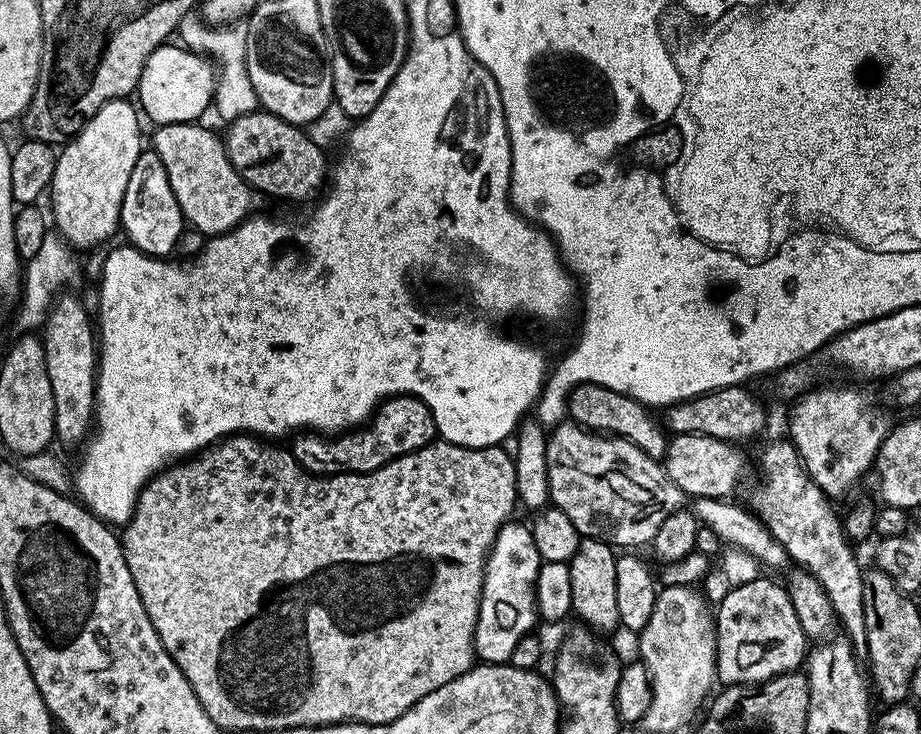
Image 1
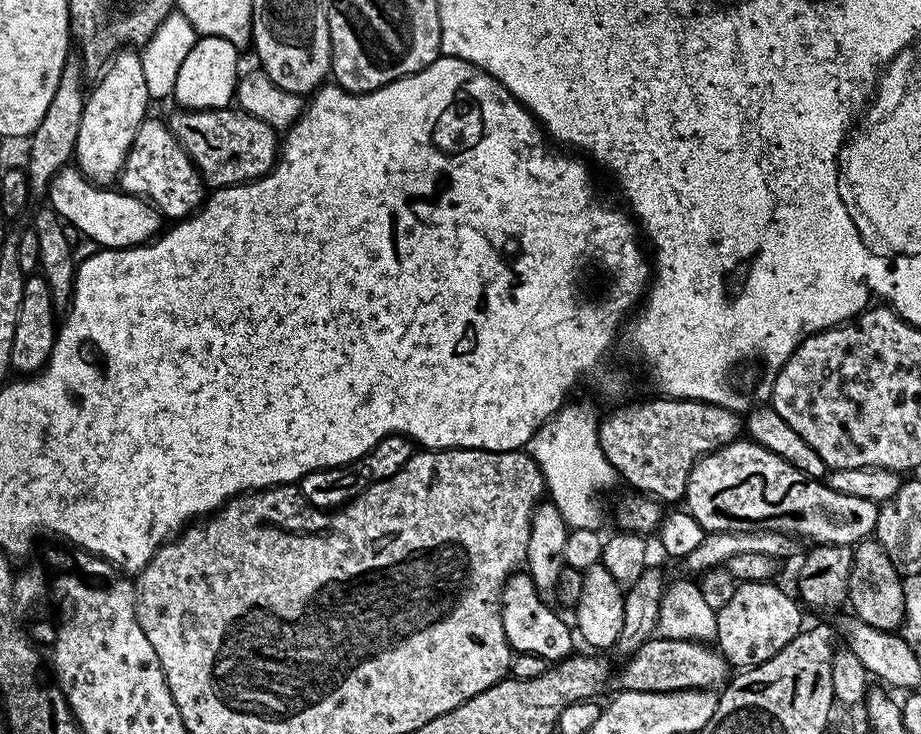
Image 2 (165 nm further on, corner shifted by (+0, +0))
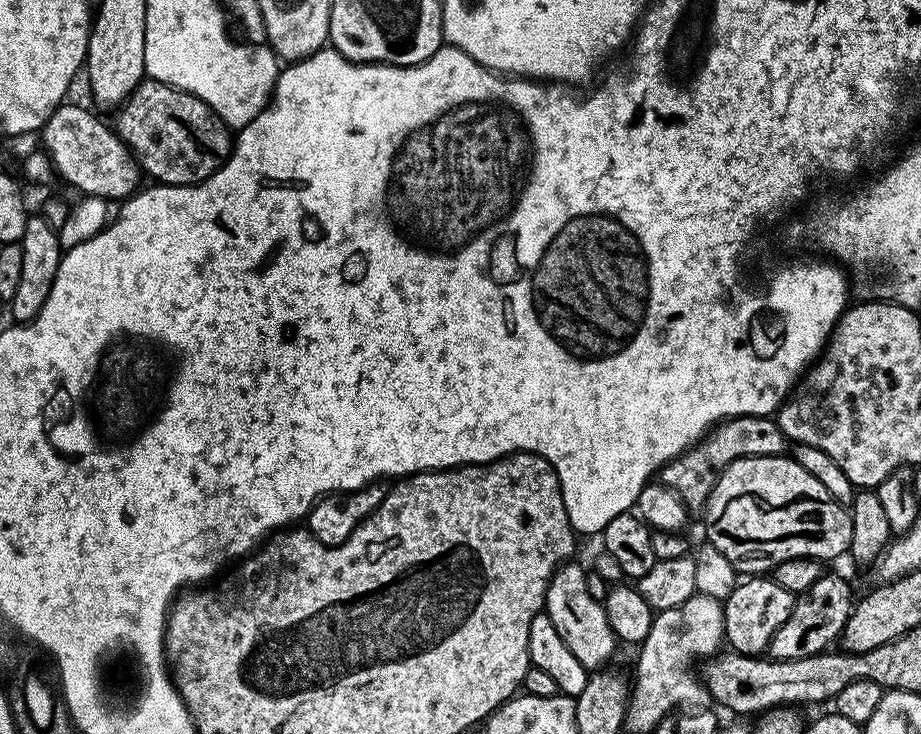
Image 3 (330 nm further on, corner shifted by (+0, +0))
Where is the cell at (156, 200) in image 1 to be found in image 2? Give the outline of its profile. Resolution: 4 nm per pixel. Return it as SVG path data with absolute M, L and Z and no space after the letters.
M69 166L53 176L46 198L49 207L67 225L76 227L85 239L94 241L101 249L126 249L149 243L163 227L160 213L135 197L127 197L126 206L118 206L119 193L112 190L93 184L81 175L78 168Z

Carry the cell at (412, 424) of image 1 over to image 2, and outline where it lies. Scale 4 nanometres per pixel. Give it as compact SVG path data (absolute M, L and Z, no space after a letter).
M393 434L379 440L361 460L344 464L340 468L325 468L322 472L306 474L298 482L298 487L301 494L316 508L321 510L343 508L358 494L365 492L374 482L382 482L386 478L398 474L398 470L402 470L402 466L406 466L413 451L413 441L409 440L407 436Z

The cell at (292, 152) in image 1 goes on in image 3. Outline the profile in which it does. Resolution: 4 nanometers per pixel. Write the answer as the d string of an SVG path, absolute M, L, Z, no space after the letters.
M147 78L141 80L139 86L119 105L117 112L120 113L116 116L116 124L114 123L116 135L132 151L141 169L147 175L149 172L153 176L151 179L161 184L200 184L210 178L210 174L217 172L232 152L233 133L227 124L216 117L215 110L202 102L202 98L170 84Z

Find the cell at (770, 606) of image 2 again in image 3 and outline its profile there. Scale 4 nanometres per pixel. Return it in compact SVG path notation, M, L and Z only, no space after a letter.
M748 578L745 582L737 583L736 588L729 594L728 599L723 601L724 606L724 640L727 647L733 652L741 652L744 656L757 656L765 653L768 643L772 641L778 626L786 622L792 613L794 593L778 586L778 582L771 578Z

